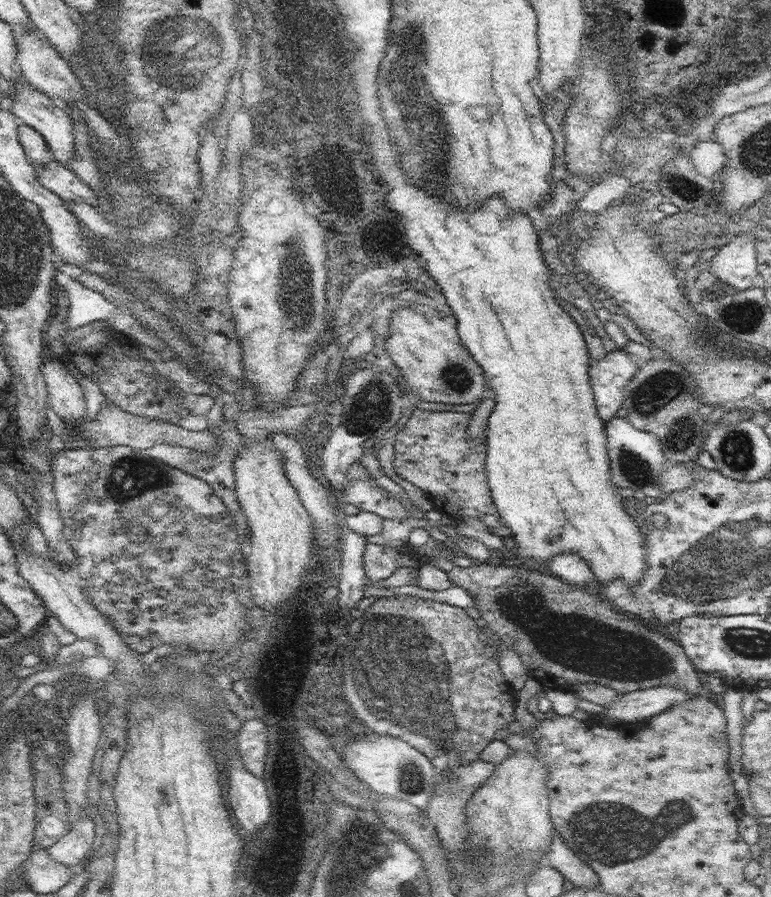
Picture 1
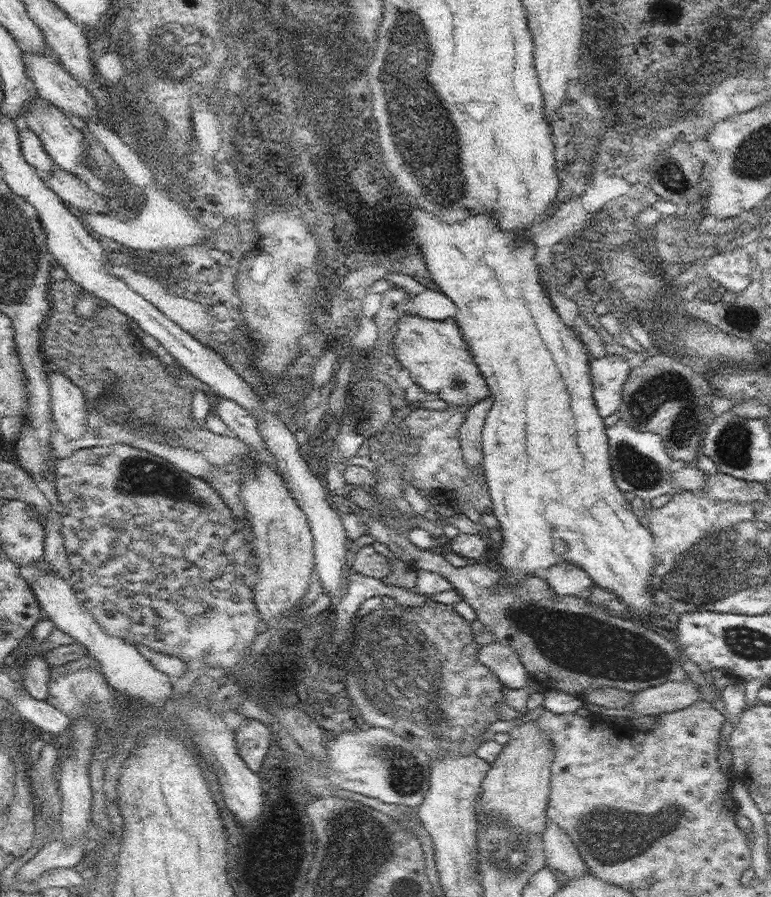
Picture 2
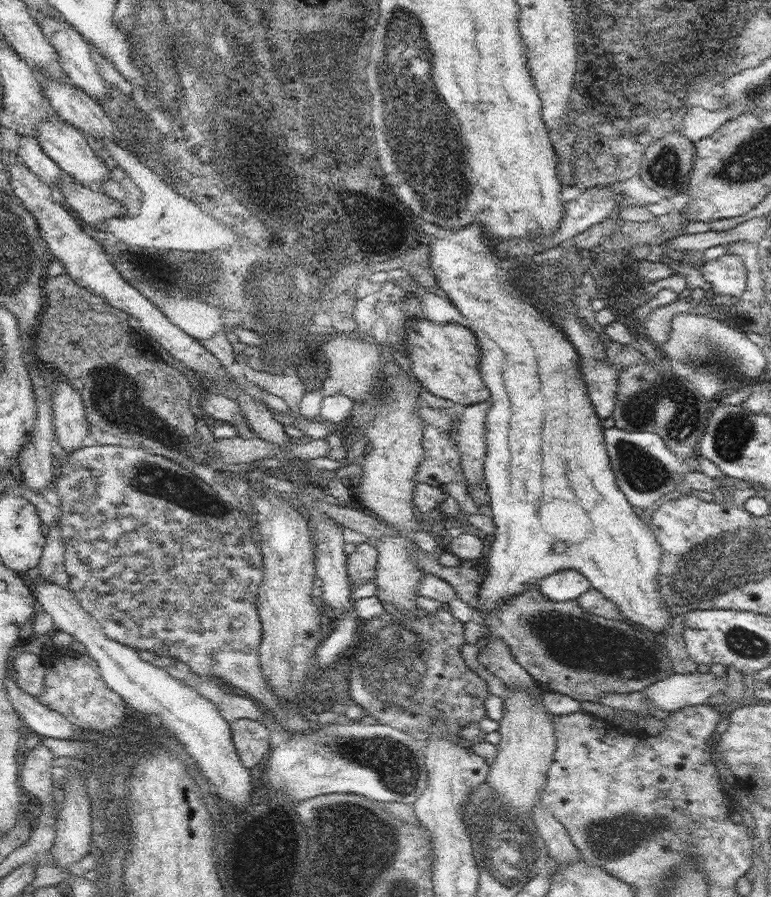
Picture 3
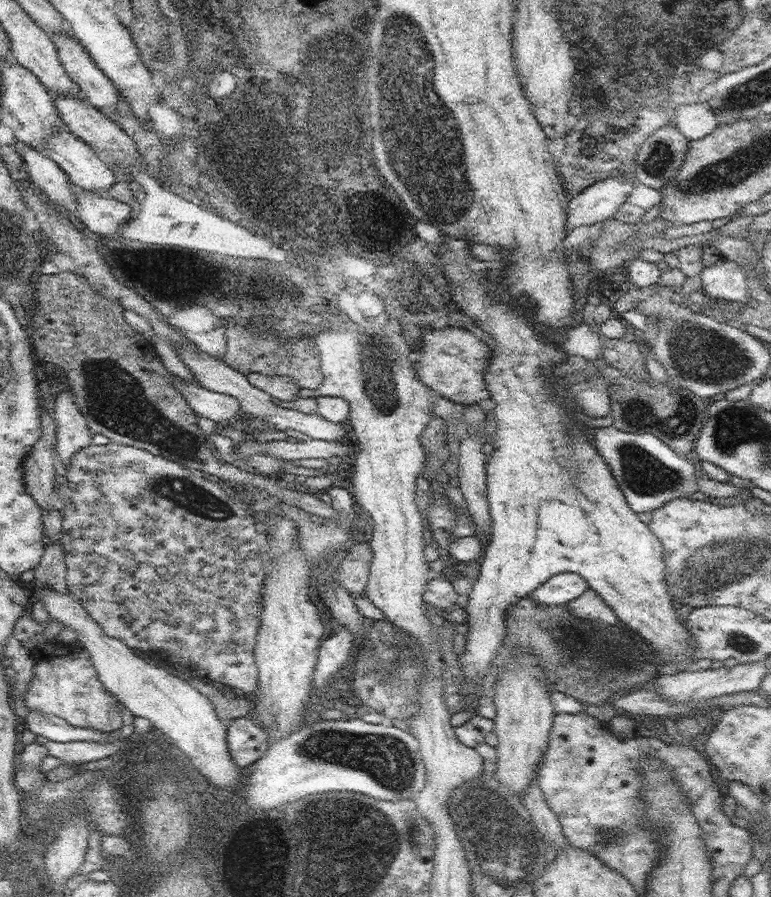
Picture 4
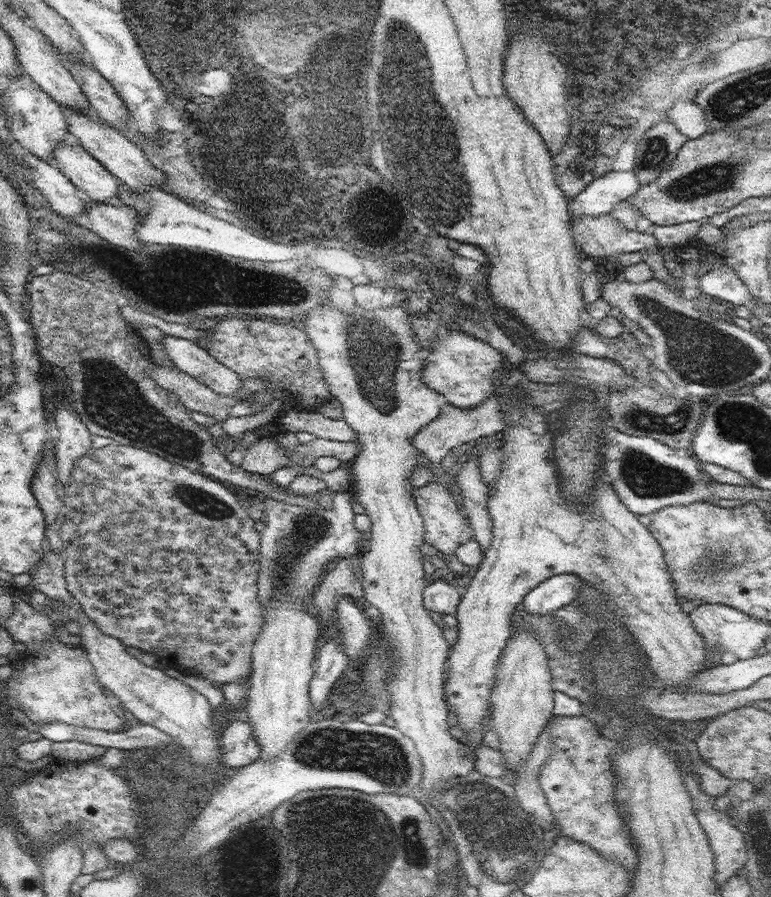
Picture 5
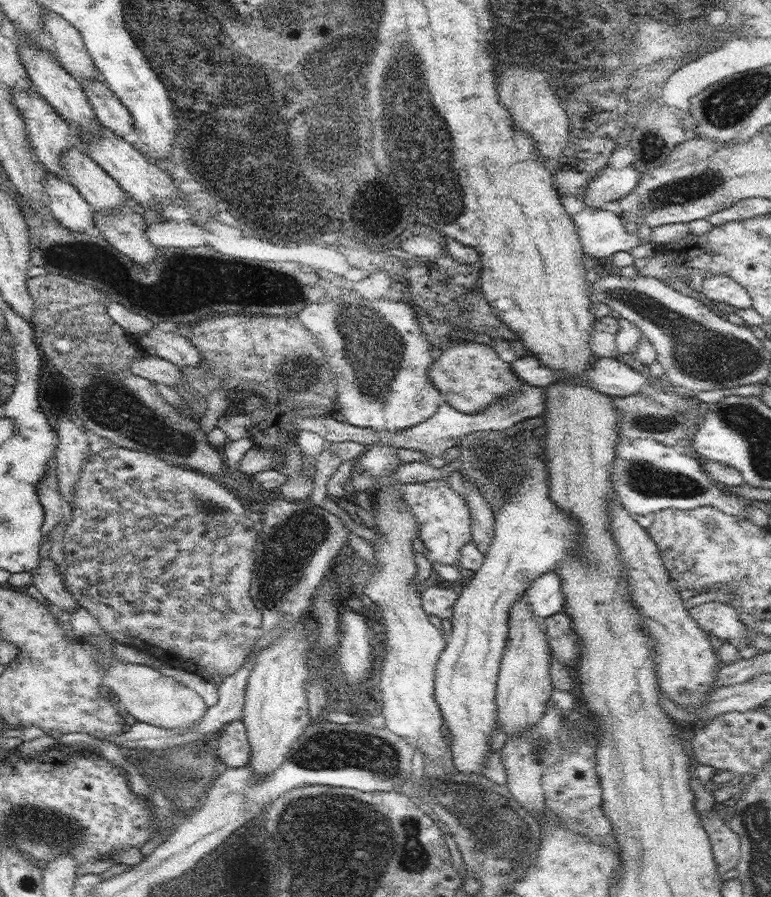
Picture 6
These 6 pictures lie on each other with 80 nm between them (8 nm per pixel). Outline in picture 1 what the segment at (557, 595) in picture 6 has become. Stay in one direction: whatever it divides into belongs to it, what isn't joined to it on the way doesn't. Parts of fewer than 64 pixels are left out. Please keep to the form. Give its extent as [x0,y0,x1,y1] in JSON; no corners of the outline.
[548,552,595,587]

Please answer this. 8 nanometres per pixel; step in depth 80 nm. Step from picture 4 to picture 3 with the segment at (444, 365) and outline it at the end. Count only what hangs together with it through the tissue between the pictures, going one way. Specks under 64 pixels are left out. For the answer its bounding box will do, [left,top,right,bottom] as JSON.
[405,319,490,407]

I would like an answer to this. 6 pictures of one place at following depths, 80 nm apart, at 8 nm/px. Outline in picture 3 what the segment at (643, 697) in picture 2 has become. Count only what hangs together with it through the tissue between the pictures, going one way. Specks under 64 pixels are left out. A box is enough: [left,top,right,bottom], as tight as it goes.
[644,673,729,712]

